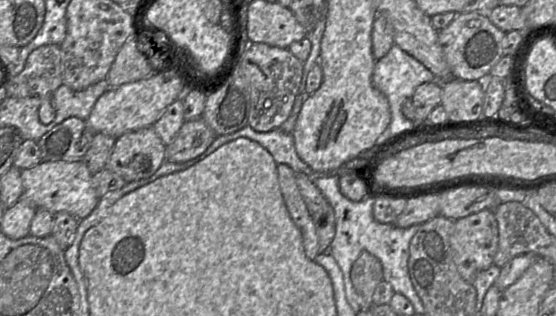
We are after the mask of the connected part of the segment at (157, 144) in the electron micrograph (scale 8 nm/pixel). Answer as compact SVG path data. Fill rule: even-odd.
M146 127L125 133L116 139L113 151L105 168L120 175L126 182L148 178L165 161L166 146L154 131L153 127Z

